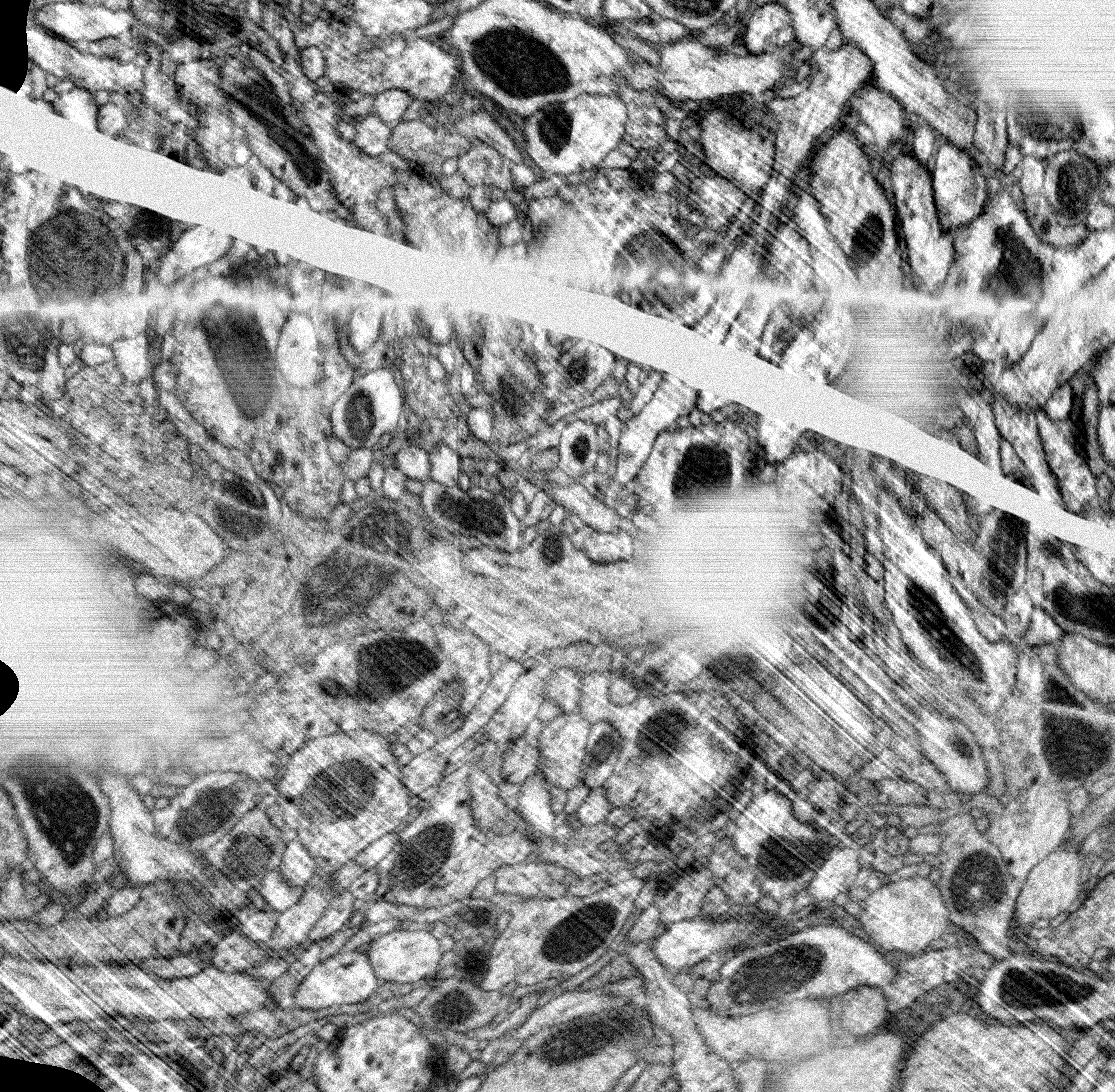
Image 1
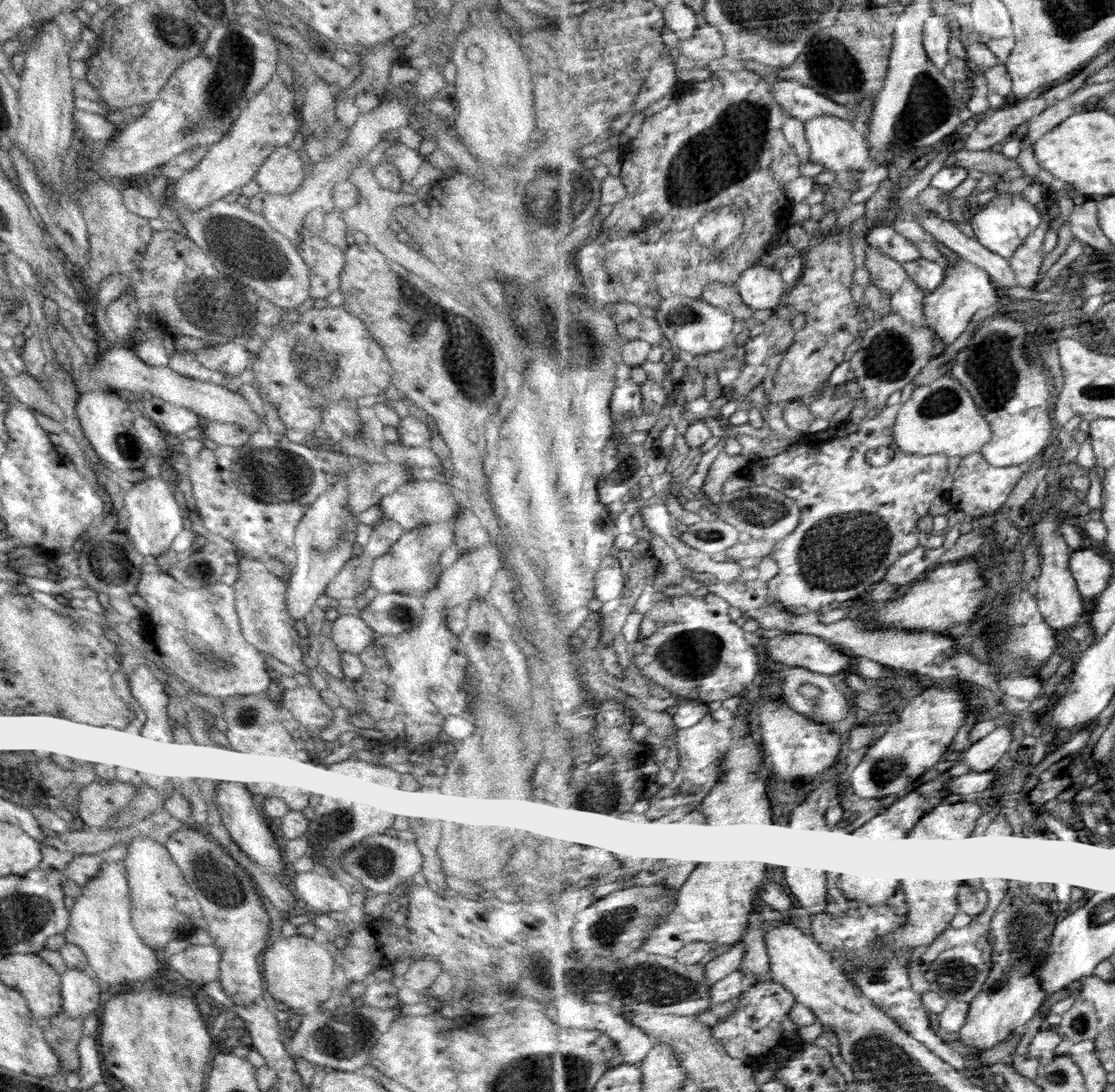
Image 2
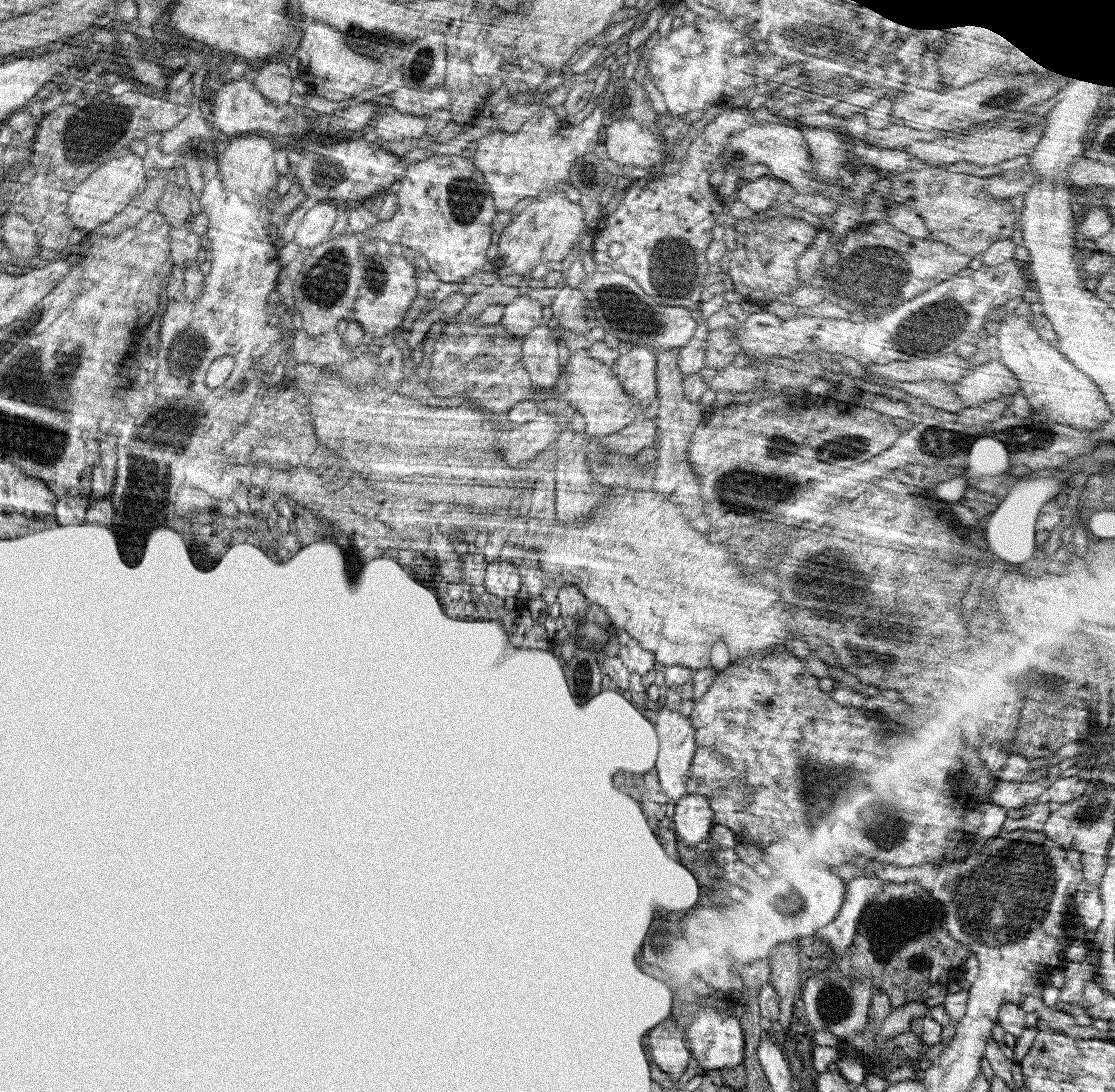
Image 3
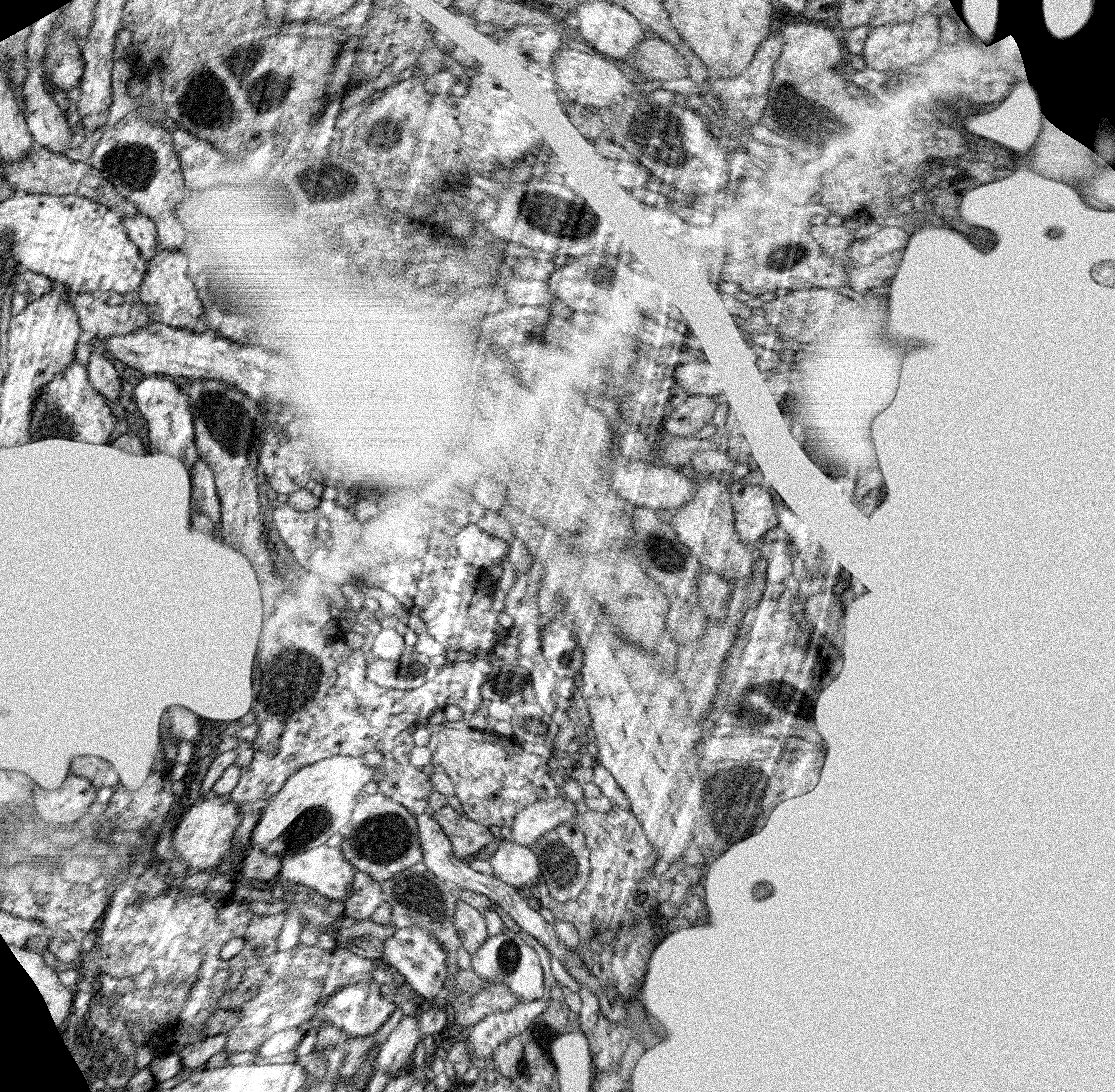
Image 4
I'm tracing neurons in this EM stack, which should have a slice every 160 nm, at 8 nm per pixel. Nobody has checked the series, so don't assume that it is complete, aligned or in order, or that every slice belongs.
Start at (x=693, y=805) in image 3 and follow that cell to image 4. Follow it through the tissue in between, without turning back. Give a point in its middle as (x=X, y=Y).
(x=515, y=864)

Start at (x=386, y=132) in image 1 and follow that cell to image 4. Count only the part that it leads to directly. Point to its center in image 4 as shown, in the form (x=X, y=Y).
(x=417, y=958)

